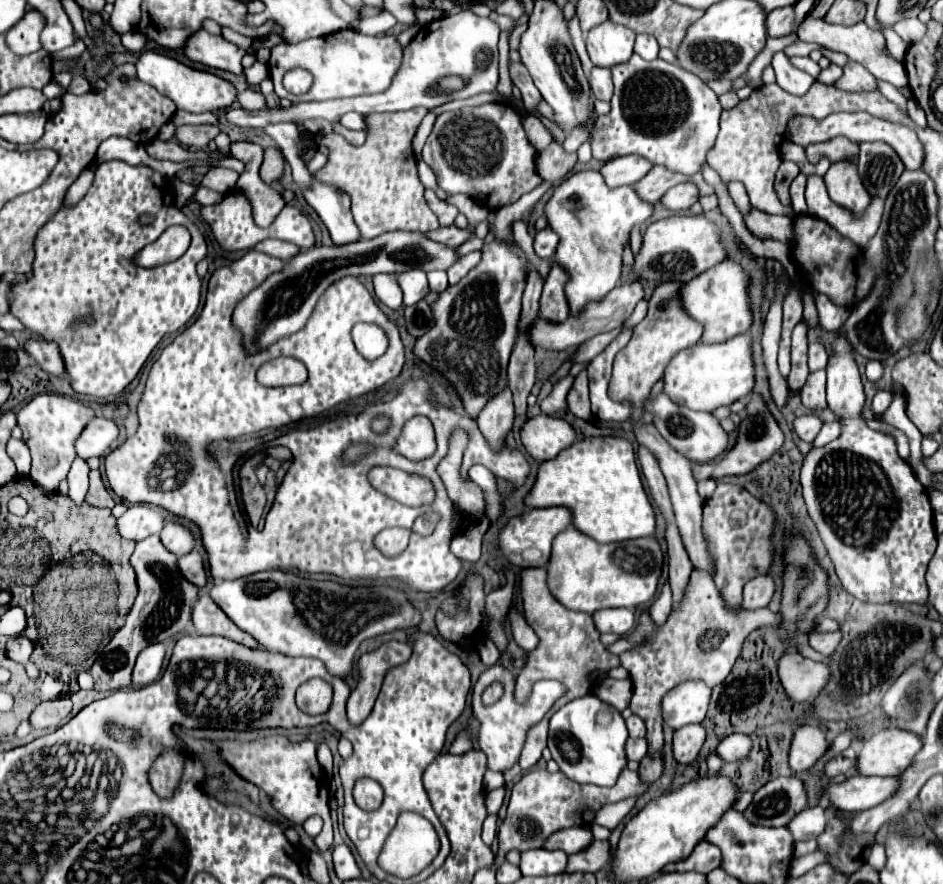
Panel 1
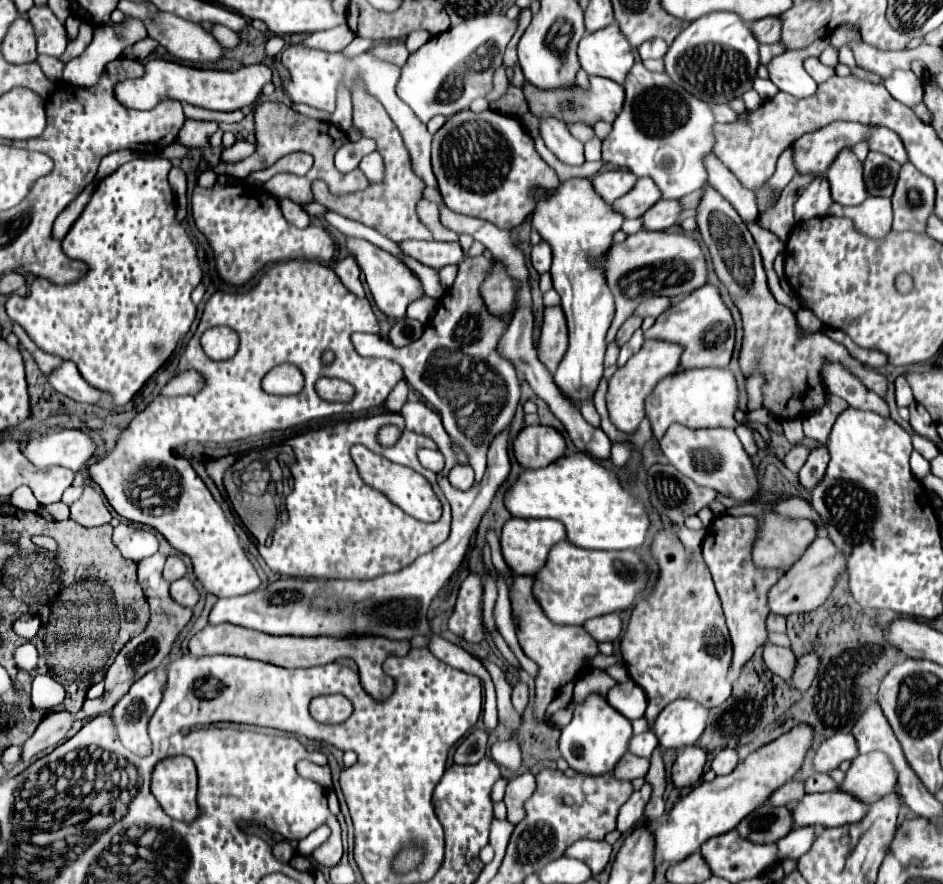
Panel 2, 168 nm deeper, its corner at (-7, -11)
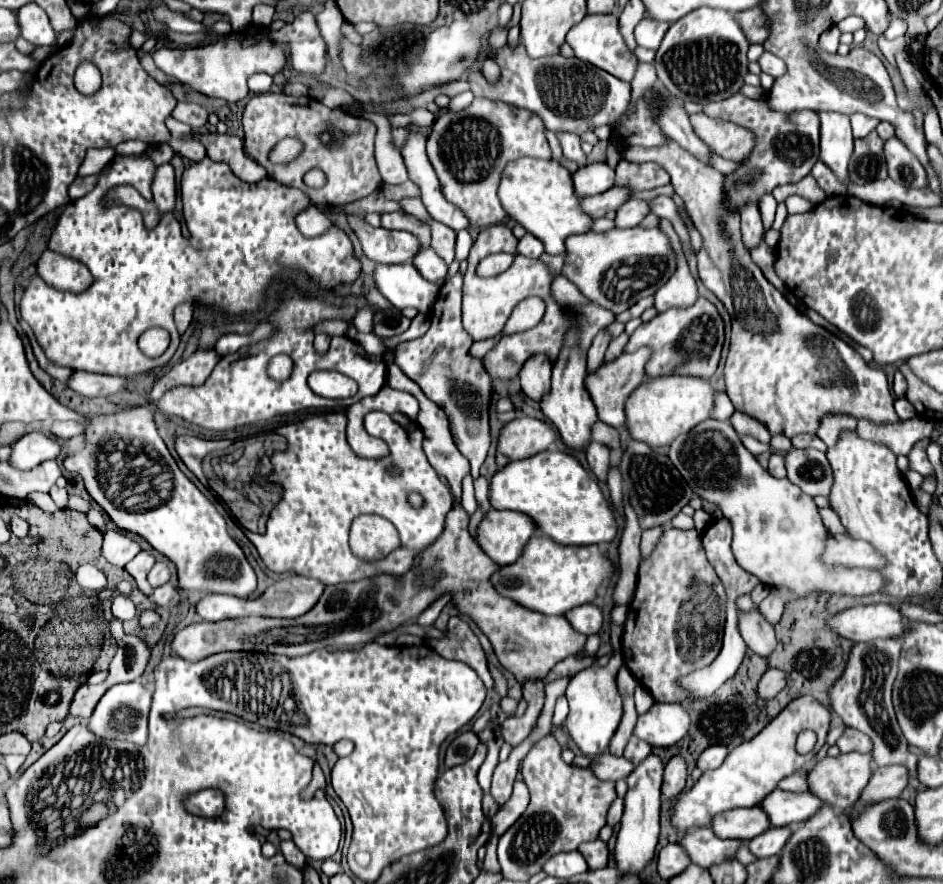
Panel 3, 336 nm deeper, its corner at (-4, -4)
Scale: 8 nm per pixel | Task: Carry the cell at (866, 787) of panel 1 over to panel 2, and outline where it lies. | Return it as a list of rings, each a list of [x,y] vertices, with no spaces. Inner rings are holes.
[[[833,790],[833,792],[825,792],[825,794],[805,794],[793,808],[791,808],[791,818],[795,826],[823,826],[823,828],[831,828],[831,826],[843,826],[849,822],[857,822],[859,818],[863,818],[863,814],[867,812],[867,804],[857,802],[853,796],[841,792],[841,790]]]

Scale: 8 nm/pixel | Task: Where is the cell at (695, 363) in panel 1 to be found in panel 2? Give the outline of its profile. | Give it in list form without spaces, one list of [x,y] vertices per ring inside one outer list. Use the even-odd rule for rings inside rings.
[[[699,368],[699,370],[681,370],[671,376],[659,380],[653,392],[645,400],[645,416],[651,422],[653,436],[661,440],[671,424],[683,424],[693,430],[697,428],[719,428],[731,426],[735,428],[733,412],[737,410],[737,386],[731,370],[715,370],[715,368]]]

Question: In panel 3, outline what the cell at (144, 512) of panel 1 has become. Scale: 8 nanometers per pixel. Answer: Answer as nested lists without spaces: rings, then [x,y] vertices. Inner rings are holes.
[[[114,523],[106,525],[106,533],[104,533],[104,547],[102,553],[104,557],[118,567],[126,567],[126,563],[130,559],[134,559],[136,553],[140,553],[142,547],[140,543],[126,531],[120,531],[120,527],[116,527]]]

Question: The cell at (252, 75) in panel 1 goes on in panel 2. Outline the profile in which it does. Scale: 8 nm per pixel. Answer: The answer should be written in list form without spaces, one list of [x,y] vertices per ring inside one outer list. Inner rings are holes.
[[[155,58],[145,64],[143,78],[119,82],[115,88],[115,96],[121,104],[135,110],[151,110],[159,100],[175,98],[179,102],[189,102],[209,110],[233,112],[251,106],[257,100],[263,84],[269,80],[271,80],[271,68],[265,64],[249,64],[249,66],[241,66],[235,72],[229,72],[229,70],[191,68],[191,66],[181,66],[177,62]]]

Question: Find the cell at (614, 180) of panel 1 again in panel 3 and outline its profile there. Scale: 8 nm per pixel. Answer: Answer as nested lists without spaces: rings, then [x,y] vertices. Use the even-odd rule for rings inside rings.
[[[596,161],[596,163],[582,165],[572,175],[572,179],[574,179],[576,193],[580,193],[582,197],[588,197],[588,195],[604,193],[610,187],[614,187],[616,173],[614,173],[614,169],[606,161]]]

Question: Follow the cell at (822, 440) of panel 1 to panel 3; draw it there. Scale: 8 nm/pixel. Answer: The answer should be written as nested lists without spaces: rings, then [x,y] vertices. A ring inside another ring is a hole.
[[[790,449],[786,453],[788,479],[806,495],[828,495],[832,487],[832,469],[818,449]]]

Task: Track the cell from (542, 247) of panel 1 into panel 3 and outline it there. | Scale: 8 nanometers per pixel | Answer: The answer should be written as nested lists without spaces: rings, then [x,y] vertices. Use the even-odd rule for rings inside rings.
[[[526,233],[520,241],[518,241],[518,253],[530,259],[538,259],[544,253],[544,245],[540,239],[536,239],[534,235]]]

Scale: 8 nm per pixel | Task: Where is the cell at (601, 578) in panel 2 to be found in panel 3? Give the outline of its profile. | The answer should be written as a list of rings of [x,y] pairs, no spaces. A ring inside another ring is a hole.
[[[534,533],[520,559],[494,573],[492,583],[496,591],[500,591],[500,595],[514,599],[528,609],[544,615],[564,615],[578,605],[594,601],[598,589],[608,583],[614,573],[614,563],[610,563],[606,553],[600,551],[598,545],[570,547],[560,545],[542,533]]]

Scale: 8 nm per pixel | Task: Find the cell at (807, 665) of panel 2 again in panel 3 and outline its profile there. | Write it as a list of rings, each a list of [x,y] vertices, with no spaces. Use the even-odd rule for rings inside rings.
[[[768,669],[758,685],[758,695],[762,699],[774,699],[788,683],[788,675],[784,675],[784,671],[780,669]]]

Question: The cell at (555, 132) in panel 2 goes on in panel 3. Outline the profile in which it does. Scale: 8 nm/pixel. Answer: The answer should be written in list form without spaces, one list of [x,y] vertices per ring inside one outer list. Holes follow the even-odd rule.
[[[556,133],[560,145],[562,145],[562,151],[564,151],[564,157],[584,165],[586,163],[586,155],[584,151],[580,149],[580,137],[578,135],[572,135],[572,133]]]

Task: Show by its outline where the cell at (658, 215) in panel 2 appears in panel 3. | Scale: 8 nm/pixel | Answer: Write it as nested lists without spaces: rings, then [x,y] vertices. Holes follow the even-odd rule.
[[[630,199],[616,211],[616,227],[636,227],[650,213],[650,203],[642,199]]]

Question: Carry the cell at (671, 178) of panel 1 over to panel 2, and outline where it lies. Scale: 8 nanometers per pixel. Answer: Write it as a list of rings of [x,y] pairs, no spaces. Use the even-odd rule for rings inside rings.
[[[639,178],[631,190],[631,194],[625,194],[617,198],[611,206],[617,214],[623,214],[623,218],[641,218],[647,208],[651,208],[661,198],[659,188],[651,178]]]

